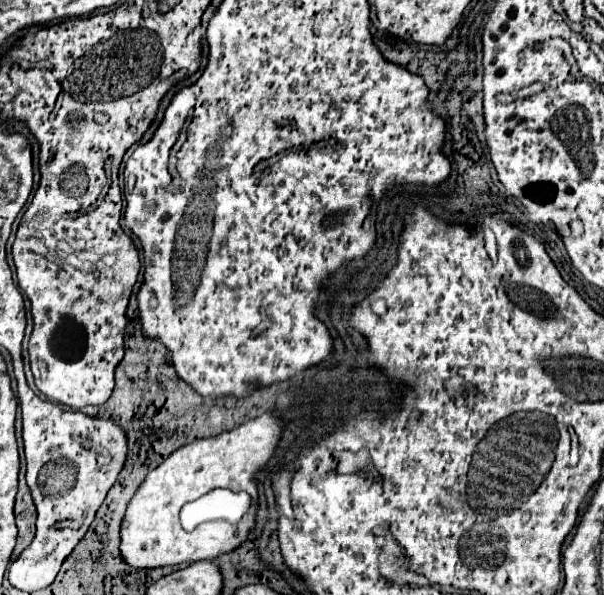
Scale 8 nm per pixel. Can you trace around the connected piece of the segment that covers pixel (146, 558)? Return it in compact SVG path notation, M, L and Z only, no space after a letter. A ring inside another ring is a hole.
M279 411L261 415L243 423L231 433L221 433L211 439L193 441L173 451L157 469L141 483L139 491L127 505L121 523L121 555L137 569L151 569L177 563L193 563L201 559L217 559L243 545L255 527L255 515L241 519L239 527L229 523L207 523L195 531L183 531L179 509L189 497L199 497L215 487L231 487L231 491L257 491L257 477L277 453L283 435L283 417ZM215 441L215 443L213 443Z

